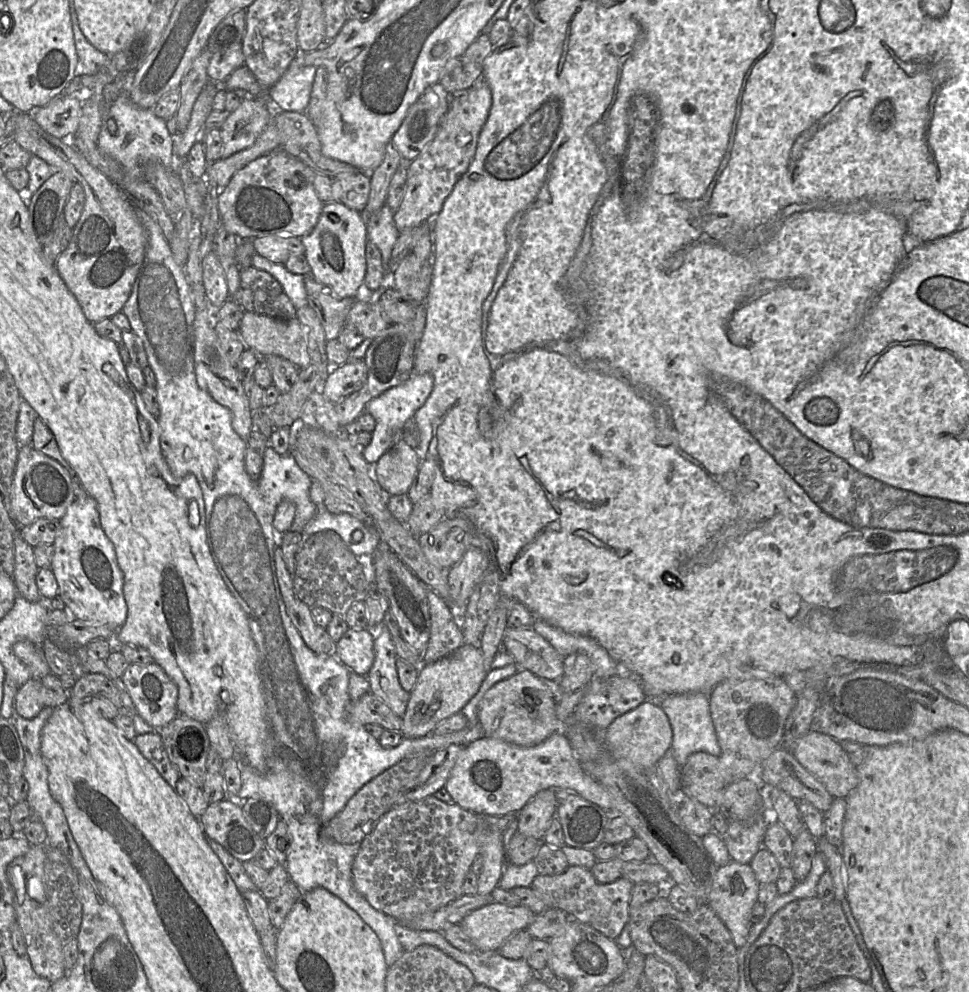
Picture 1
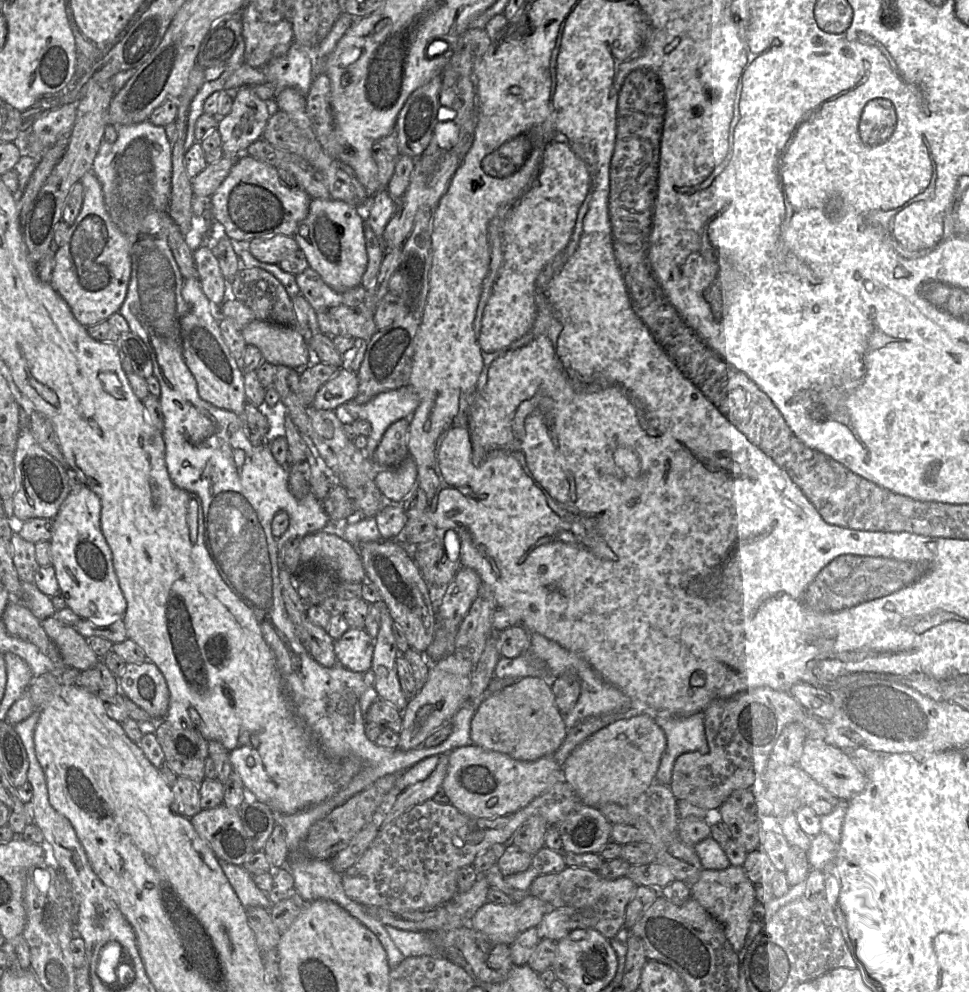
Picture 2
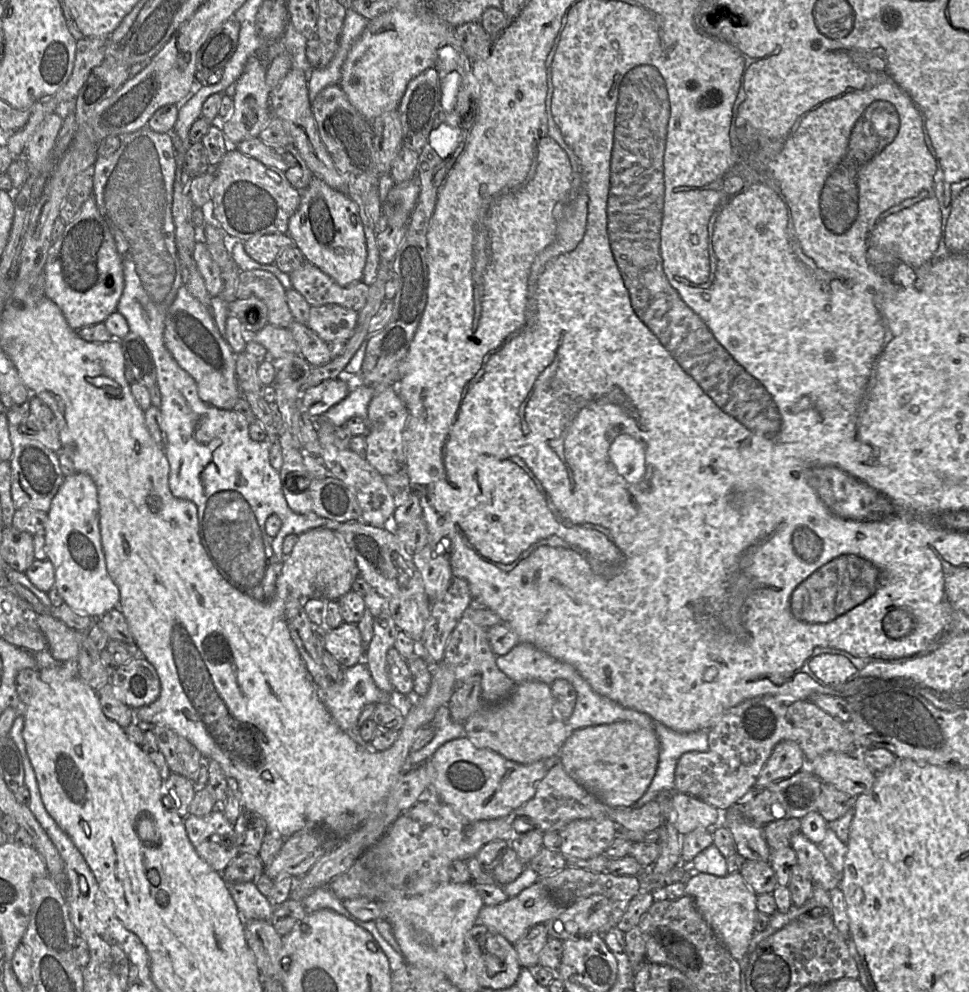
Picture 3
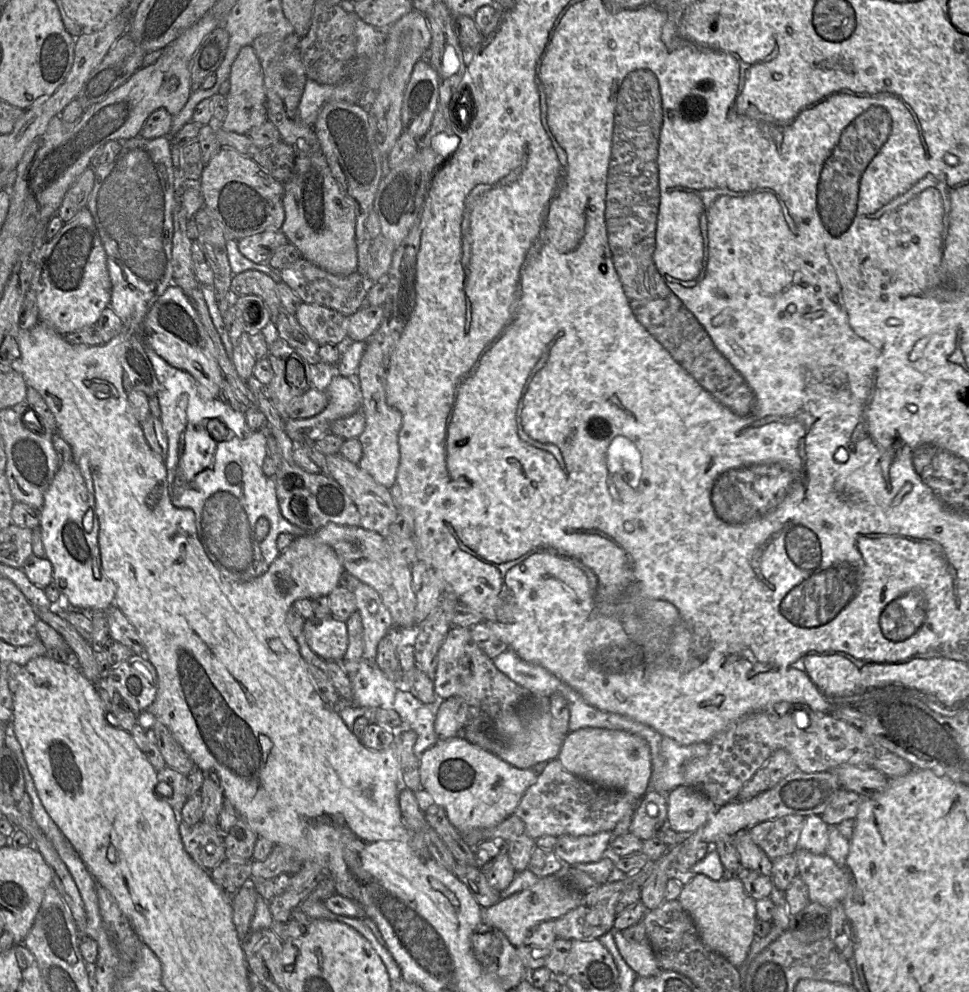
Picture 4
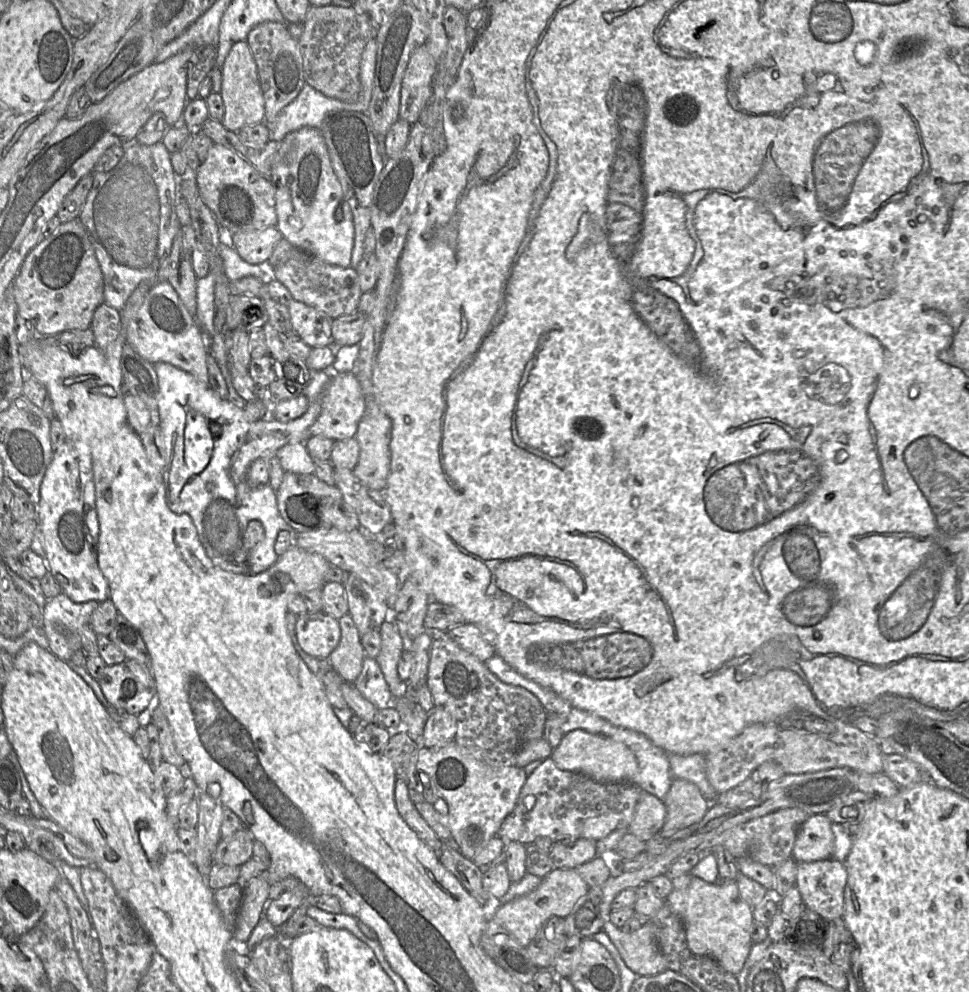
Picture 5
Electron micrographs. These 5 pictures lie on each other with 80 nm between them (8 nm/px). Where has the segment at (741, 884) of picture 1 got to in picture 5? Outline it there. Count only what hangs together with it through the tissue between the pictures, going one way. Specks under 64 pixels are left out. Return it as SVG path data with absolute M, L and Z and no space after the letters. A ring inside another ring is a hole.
M693 877L685 890L673 890L665 904L683 922L686 941L695 955L716 960L726 971L738 975L751 951L751 927L754 923L753 908L740 896L737 881L721 885Z

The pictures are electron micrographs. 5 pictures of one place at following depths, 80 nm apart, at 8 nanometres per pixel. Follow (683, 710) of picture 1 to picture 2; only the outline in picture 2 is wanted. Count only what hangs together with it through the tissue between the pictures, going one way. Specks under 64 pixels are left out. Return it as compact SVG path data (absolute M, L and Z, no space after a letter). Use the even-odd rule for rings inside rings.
M646 710L663 729L667 746L662 756L660 767L655 780L663 785L670 785L672 771L677 758L692 751L709 752L709 746L705 734L704 712L687 717L673 716L668 712L653 713Z

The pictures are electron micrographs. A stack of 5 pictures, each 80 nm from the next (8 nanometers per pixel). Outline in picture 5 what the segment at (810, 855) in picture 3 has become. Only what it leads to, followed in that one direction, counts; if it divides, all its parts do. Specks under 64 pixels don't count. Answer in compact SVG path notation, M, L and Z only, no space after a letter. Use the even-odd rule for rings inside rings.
M829 858L798 862L796 887L806 908L830 922L844 914L844 891L848 873L843 862Z

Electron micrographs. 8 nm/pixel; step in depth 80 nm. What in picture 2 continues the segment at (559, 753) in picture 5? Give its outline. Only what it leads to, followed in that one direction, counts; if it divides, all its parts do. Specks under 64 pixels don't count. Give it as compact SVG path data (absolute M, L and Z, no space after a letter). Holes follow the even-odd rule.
M650 714L622 718L591 734L569 754L562 767L564 780L574 789L582 804L598 809L608 804L627 807L654 781L666 746L666 735Z

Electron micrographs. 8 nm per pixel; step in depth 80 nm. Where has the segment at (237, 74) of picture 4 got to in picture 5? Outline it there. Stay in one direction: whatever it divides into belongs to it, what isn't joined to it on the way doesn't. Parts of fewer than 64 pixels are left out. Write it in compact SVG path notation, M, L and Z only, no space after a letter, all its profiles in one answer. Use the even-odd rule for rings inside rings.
M247 41L236 42L229 51L221 68L225 113L221 121L223 126L233 132L249 125L262 123L265 120L264 97L261 90L258 69Z

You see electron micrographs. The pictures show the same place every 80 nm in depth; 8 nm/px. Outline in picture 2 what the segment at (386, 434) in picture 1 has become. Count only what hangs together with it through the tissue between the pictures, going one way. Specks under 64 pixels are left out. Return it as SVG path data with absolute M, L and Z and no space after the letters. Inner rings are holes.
M407 384L379 393L362 405L351 400L339 406L335 412L343 419L362 418L370 422L371 433L367 436L368 443L363 453L372 462L375 450L386 429L400 419L410 418L418 405L418 394Z

